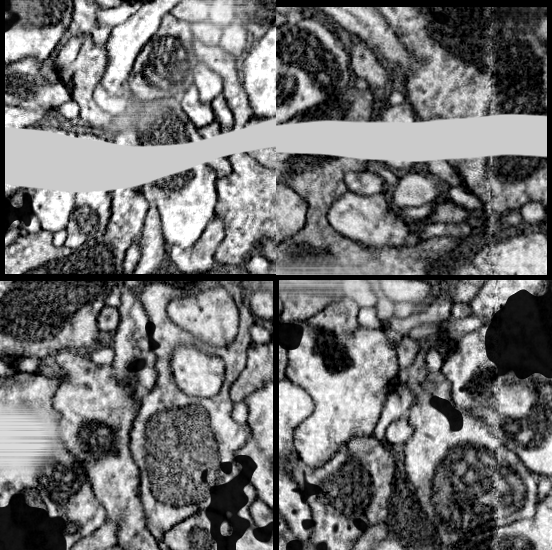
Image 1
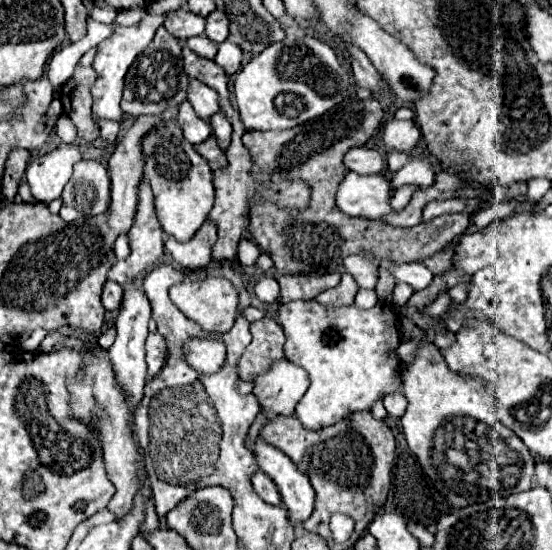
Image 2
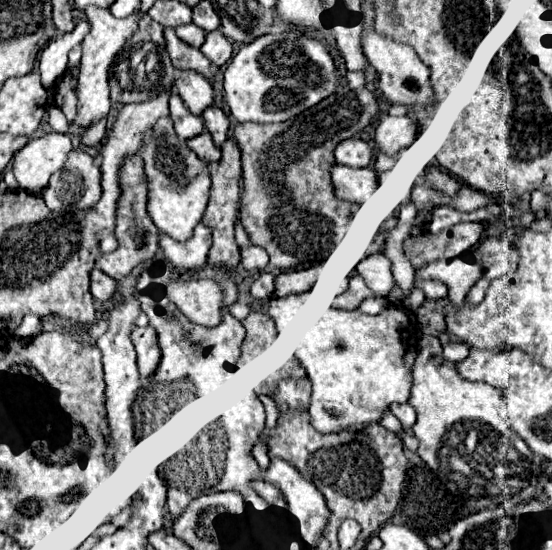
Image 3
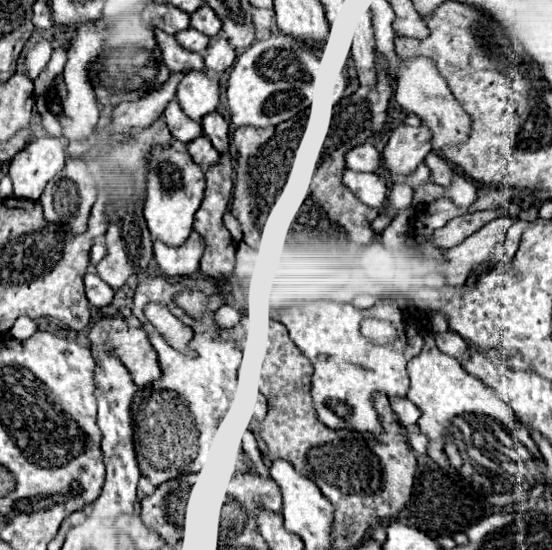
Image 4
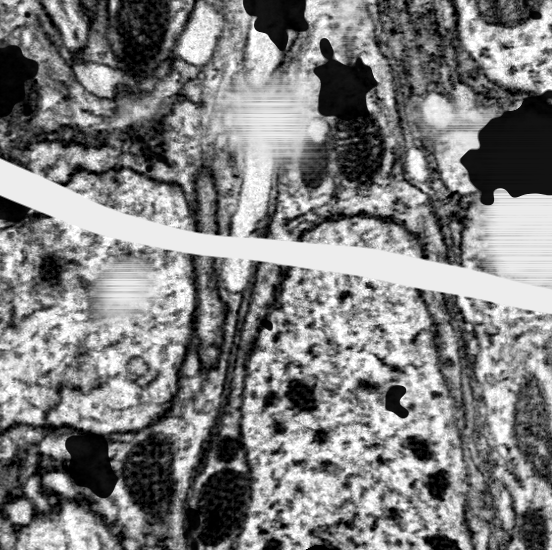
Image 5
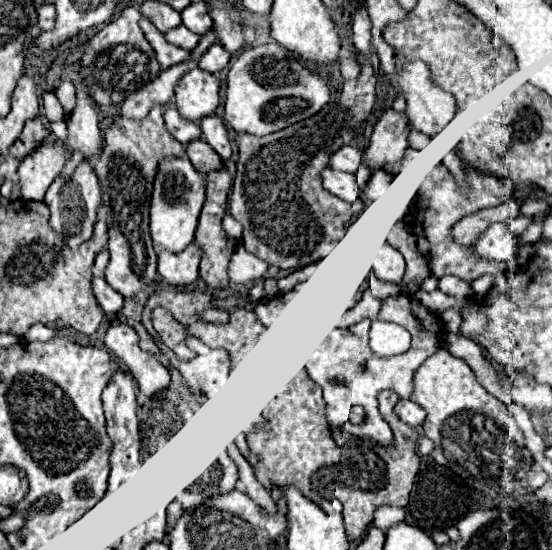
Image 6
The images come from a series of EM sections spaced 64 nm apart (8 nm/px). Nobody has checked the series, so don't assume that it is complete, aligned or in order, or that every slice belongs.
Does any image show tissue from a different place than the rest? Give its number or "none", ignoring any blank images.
5

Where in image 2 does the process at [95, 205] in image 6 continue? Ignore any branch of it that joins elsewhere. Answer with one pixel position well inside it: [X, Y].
[87, 194]

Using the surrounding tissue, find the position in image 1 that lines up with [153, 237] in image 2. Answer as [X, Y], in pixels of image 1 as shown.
[158, 253]

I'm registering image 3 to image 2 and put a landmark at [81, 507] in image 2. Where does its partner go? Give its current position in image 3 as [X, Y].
[72, 499]

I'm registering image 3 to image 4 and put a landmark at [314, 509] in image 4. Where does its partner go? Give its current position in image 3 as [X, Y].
[317, 514]

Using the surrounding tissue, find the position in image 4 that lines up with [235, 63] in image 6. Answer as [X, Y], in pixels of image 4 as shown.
[239, 60]

